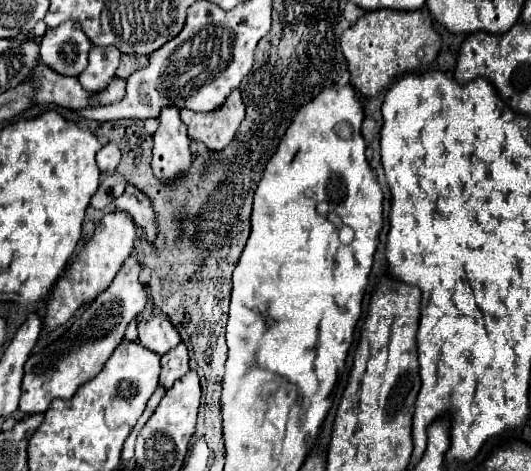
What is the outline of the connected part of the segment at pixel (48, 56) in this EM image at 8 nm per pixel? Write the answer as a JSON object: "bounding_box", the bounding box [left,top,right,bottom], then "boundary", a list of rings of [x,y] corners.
{"bounding_box":[39,21,91,77],"boundary":[[[65,21],[57,29],[47,29],[45,37],[41,39],[39,57],[53,71],[77,77],[87,67],[89,49],[91,43],[81,31],[81,25]]]}

